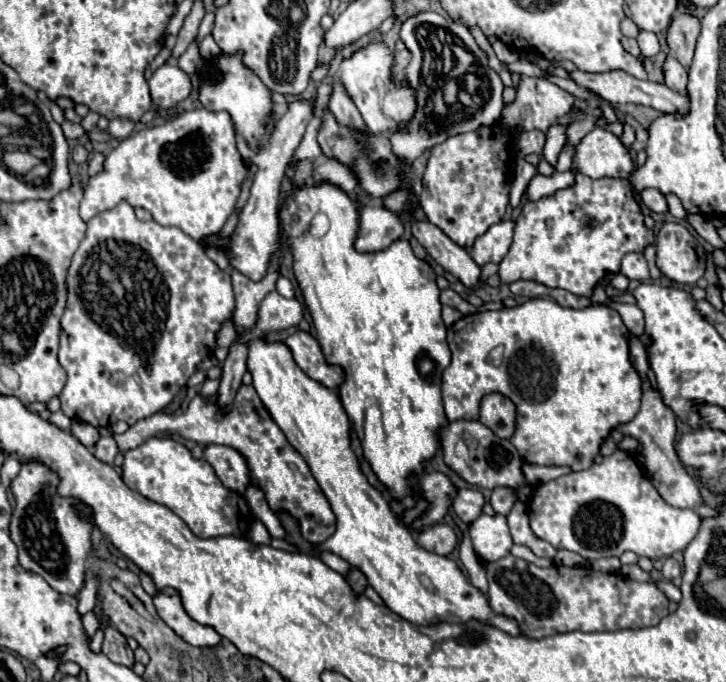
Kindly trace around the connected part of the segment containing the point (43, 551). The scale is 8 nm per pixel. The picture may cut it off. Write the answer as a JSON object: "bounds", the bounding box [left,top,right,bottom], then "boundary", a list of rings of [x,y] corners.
{"bounds":[10,463,92,595],"boundary":[[[24,463],[16,479],[12,481],[12,493],[16,499],[16,509],[10,521],[10,537],[18,545],[20,565],[40,575],[58,593],[78,595],[84,585],[86,557],[92,547],[90,531],[92,519],[80,519],[76,515],[74,499],[64,499],[56,493],[56,475],[40,463]]]}

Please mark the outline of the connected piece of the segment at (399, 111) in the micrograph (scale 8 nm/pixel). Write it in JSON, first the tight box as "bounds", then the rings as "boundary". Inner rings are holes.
{"bounds":[340,43,416,127],"boundary":[[[370,43],[368,47],[354,53],[350,59],[344,59],[340,65],[340,81],[348,93],[348,97],[358,107],[360,115],[364,117],[366,125],[376,127],[400,127],[412,119],[416,109],[416,97],[412,95],[412,89],[402,83],[394,81],[390,77],[392,67],[392,55],[390,49],[382,43]]]}

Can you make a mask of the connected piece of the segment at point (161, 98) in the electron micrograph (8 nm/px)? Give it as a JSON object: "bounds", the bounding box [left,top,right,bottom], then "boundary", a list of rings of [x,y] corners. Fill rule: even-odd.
{"bounds":[148,63,192,109],"boundary":[[[166,63],[154,71],[148,81],[152,103],[158,109],[174,109],[192,91],[192,81],[178,65]]]}

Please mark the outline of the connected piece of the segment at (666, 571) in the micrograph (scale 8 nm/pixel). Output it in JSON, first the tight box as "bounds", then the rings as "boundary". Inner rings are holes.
{"bounds":[662,557,682,581],"boundary":[[[666,557],[666,559],[664,559],[664,567],[662,567],[662,575],[664,575],[664,579],[668,579],[668,581],[678,579],[678,577],[682,575],[682,563],[676,561],[674,557]]]}

